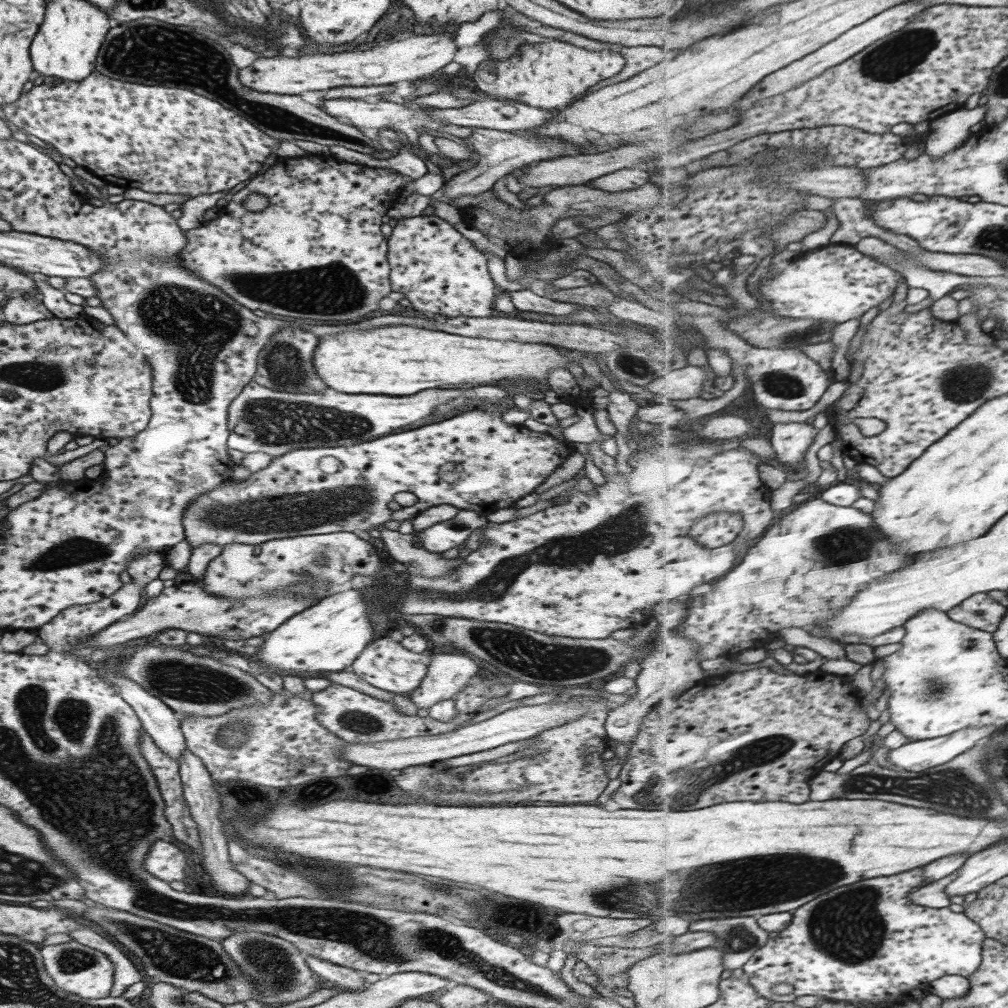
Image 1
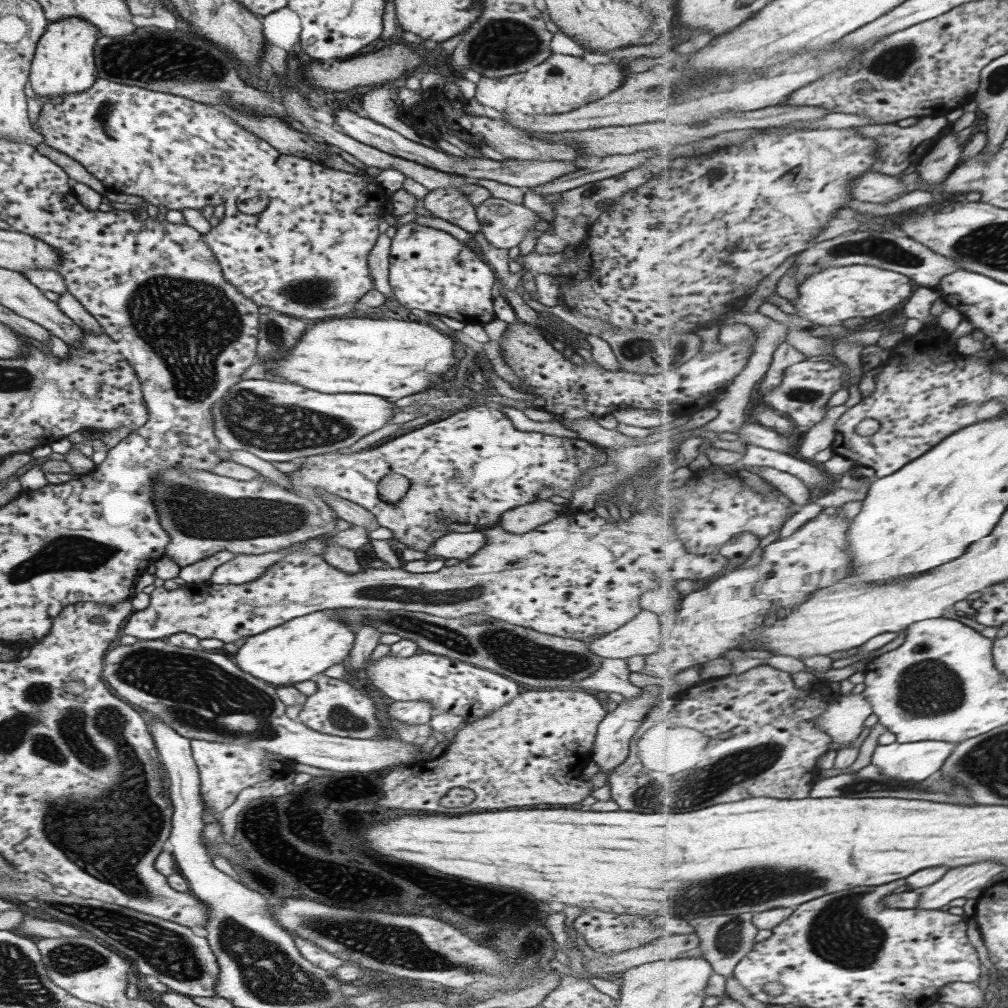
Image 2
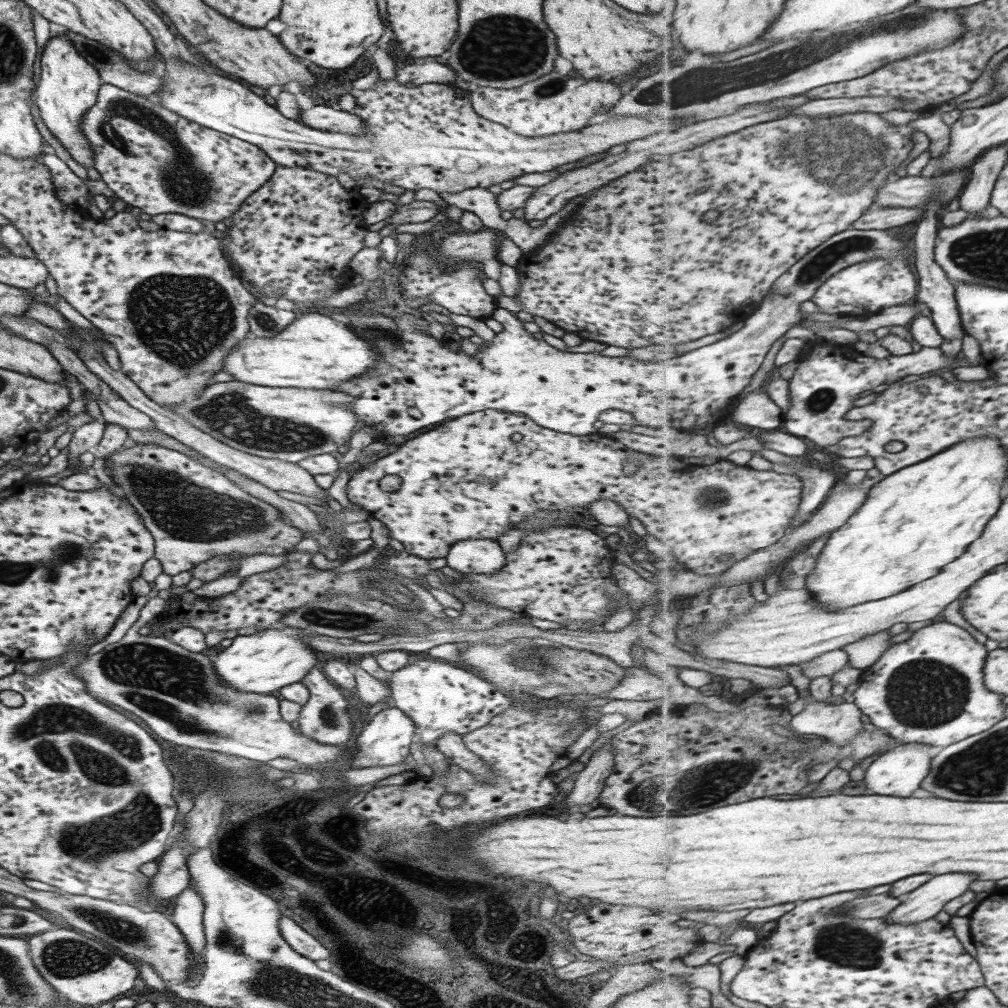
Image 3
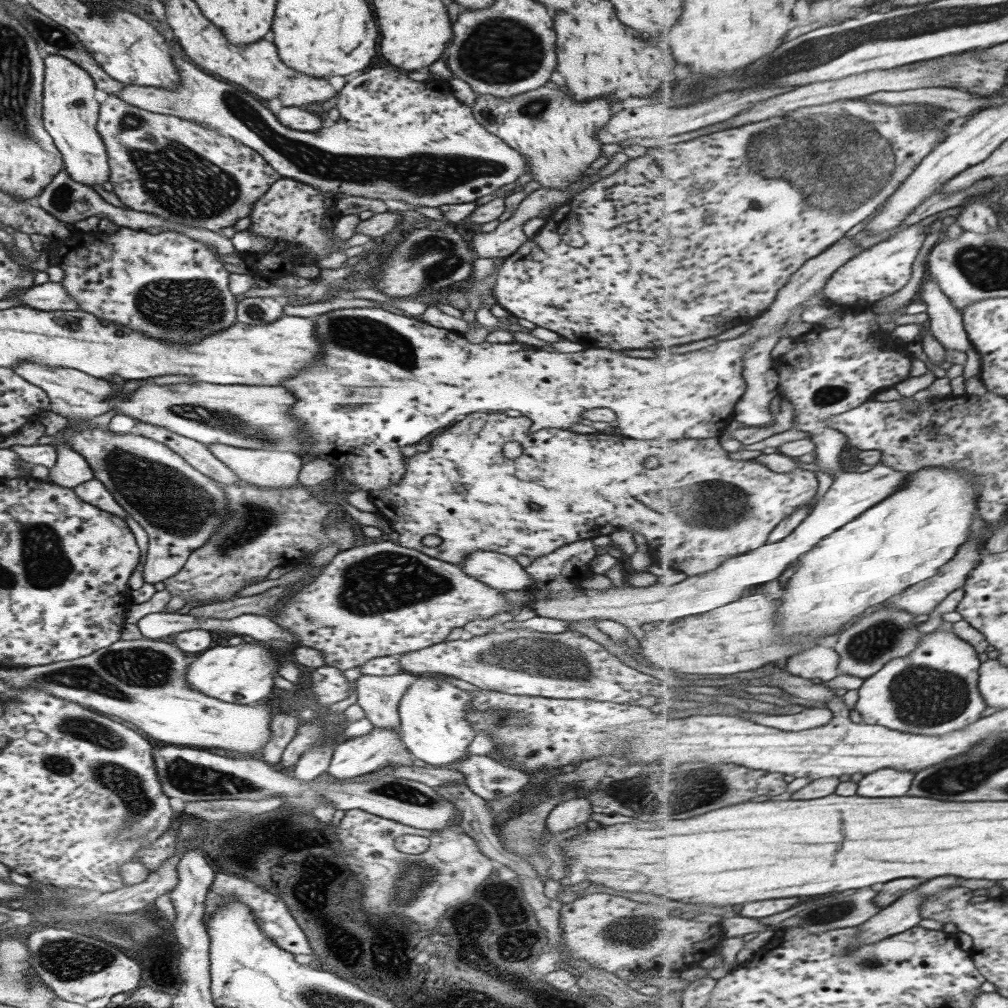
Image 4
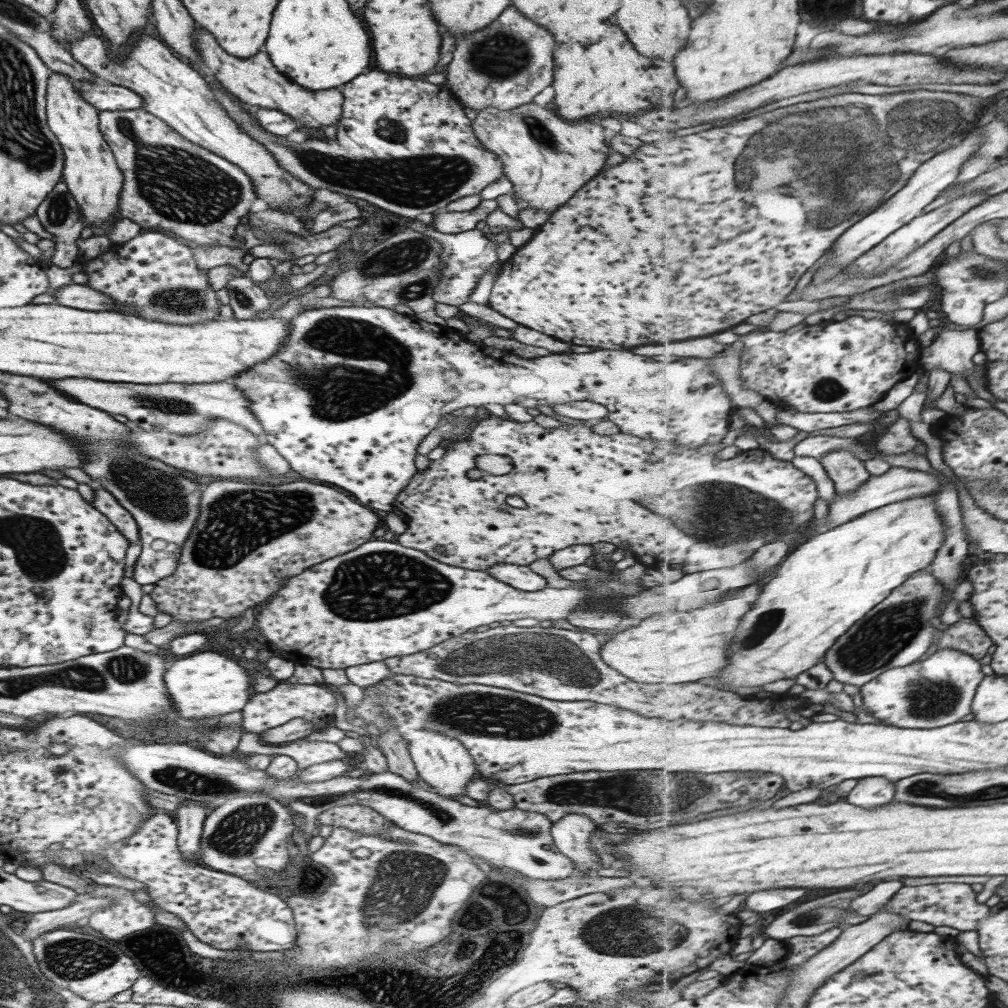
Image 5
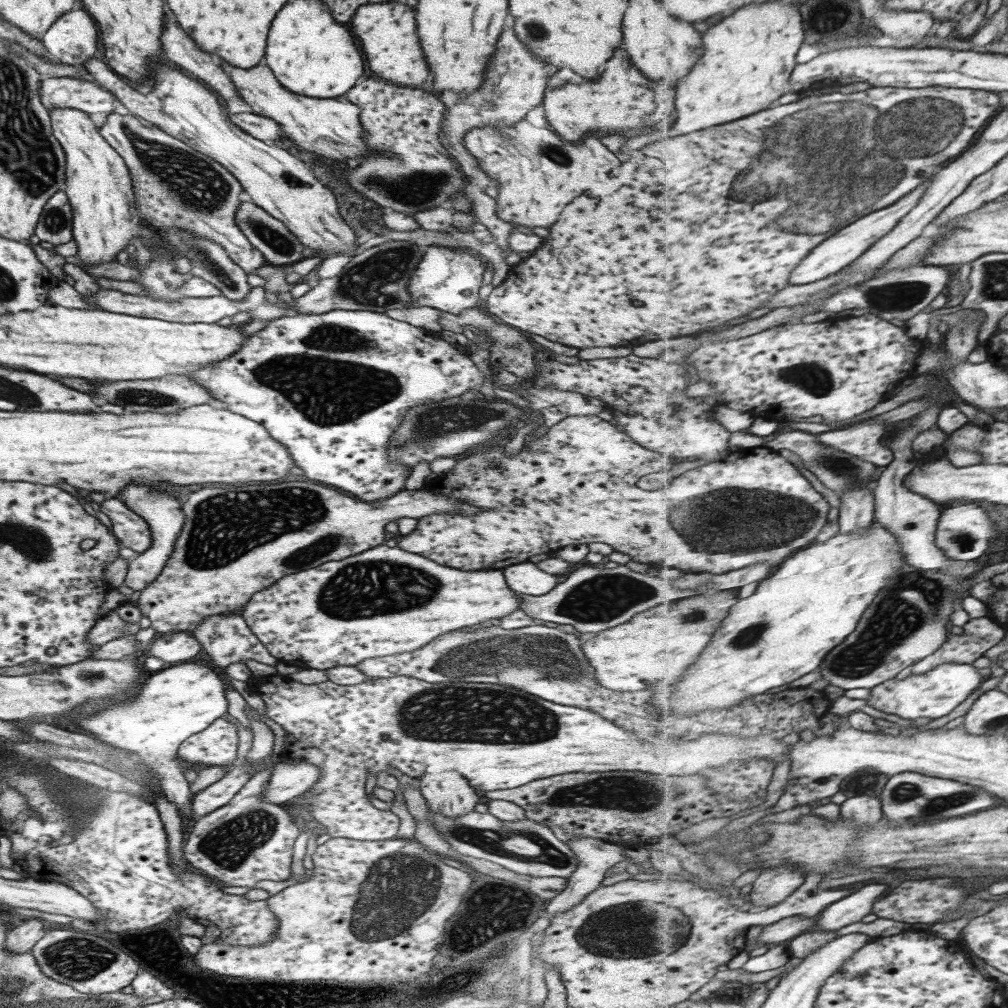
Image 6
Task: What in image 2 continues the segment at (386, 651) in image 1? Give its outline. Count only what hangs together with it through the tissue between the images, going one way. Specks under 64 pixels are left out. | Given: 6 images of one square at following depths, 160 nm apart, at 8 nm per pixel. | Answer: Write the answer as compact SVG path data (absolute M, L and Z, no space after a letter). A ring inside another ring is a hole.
M417 652L407 658L387 653L378 660L369 660L363 670L371 686L375 686L386 701L429 702L433 713L449 712L461 716L462 721L468 717L477 720L487 716L522 690L514 680L496 672L431 653Z

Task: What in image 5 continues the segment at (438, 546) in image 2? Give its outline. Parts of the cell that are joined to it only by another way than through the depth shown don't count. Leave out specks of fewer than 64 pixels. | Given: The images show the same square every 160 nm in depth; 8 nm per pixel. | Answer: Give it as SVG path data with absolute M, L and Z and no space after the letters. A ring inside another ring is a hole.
M497 563L484 568L484 571L515 590L531 592L547 586L545 579L531 571L527 565Z

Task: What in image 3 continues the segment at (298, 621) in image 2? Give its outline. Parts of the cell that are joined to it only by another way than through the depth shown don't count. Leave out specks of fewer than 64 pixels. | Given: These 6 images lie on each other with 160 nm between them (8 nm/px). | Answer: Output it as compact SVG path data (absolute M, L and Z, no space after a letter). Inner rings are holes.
M275 625L259 632L241 632L212 661L220 681L235 692L269 694L287 684L297 682L321 662L321 653L300 639L303 629Z

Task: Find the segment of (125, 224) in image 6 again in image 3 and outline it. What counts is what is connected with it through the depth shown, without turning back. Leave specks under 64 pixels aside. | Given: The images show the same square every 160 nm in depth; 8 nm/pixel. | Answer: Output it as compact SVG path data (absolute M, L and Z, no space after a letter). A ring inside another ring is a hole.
M63 35L49 37L42 47L40 62L40 77L36 85L34 98L39 114L46 128L61 142L70 156L83 168L92 166L93 153L81 134L80 122L88 108L96 101L98 88L102 78L95 67L89 64L75 50L73 43Z

